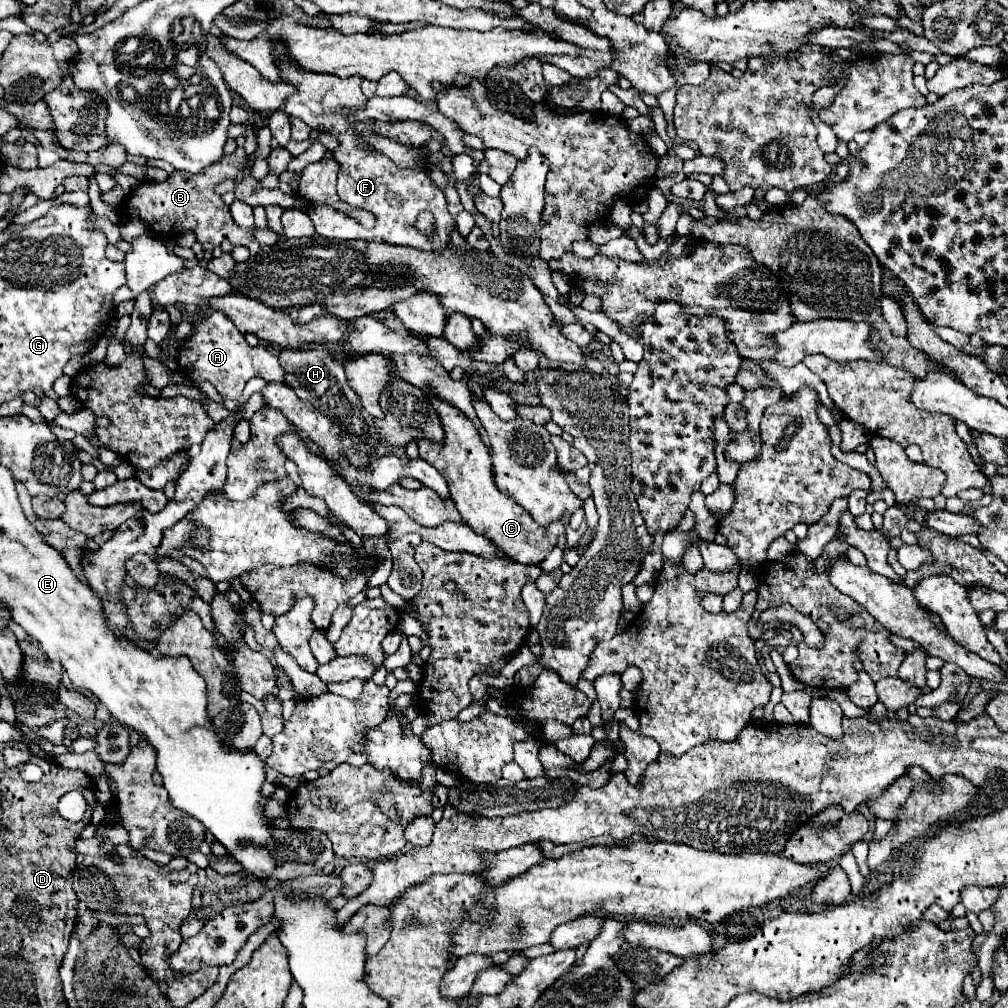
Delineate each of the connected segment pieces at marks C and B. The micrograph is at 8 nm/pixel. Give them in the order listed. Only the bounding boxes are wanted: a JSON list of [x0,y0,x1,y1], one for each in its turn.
[[417,392,563,566],[121,138,253,252]]

